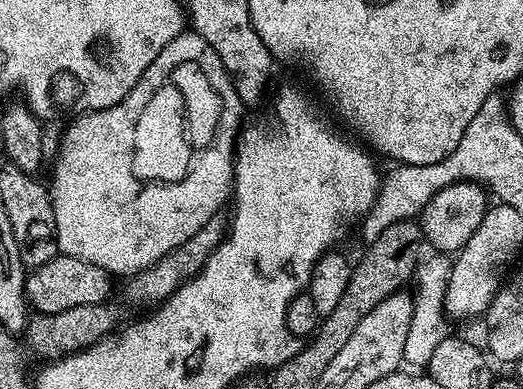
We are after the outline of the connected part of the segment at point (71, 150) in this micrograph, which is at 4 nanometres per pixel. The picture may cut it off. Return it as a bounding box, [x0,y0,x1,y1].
[49,32,235,276]

